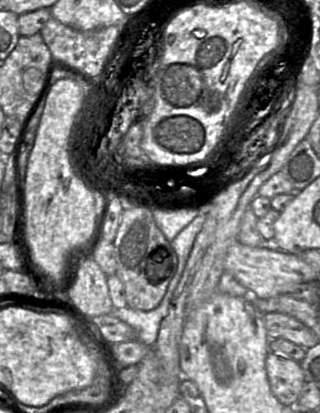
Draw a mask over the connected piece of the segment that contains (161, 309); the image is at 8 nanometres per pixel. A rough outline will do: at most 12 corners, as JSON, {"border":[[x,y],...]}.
{"border":[[176,271],[153,310],[128,306],[110,313],[130,325],[147,347],[156,343],[182,275]]}

